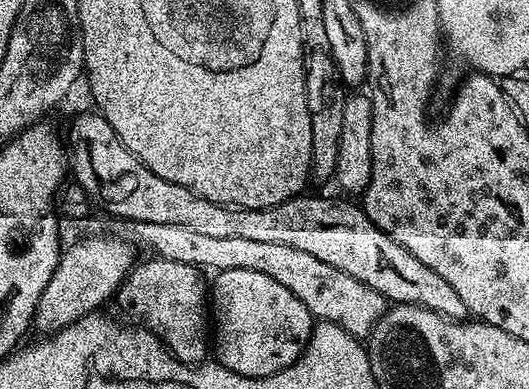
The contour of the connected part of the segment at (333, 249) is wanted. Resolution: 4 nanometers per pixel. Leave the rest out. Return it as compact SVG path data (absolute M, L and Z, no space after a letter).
M90 112L81 114L69 126L67 134L67 166L75 177L76 185L81 186L89 197L101 202L113 214L125 218L129 222L150 222L151 224L183 224L206 236L217 238L245 238L247 240L260 240L274 244L288 244L290 248L299 248L299 252L308 252L309 255L323 260L323 264L331 264L331 268L339 268L339 272L347 272L347 276L355 276L355 280L363 280L367 288L375 288L385 299L393 304L415 304L427 308L444 318L465 320L470 317L467 304L463 304L451 284L439 276L439 272L431 272L427 264L419 264L403 244L395 244L387 232L383 232L373 221L365 215L364 209L357 206L356 201L340 202L337 198L305 198L298 196L287 200L283 204L275 204L271 208L258 210L240 210L237 206L220 206L179 184L171 184L171 180L163 180L151 172L151 168L135 157L115 136L115 128L107 124L102 114Z

